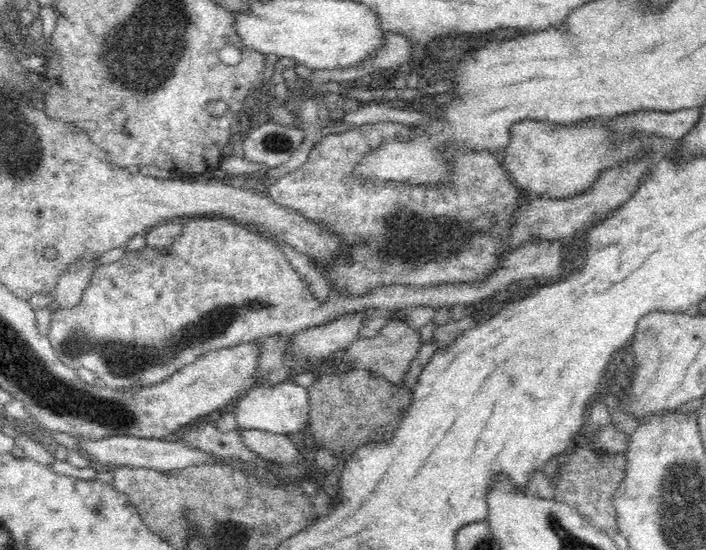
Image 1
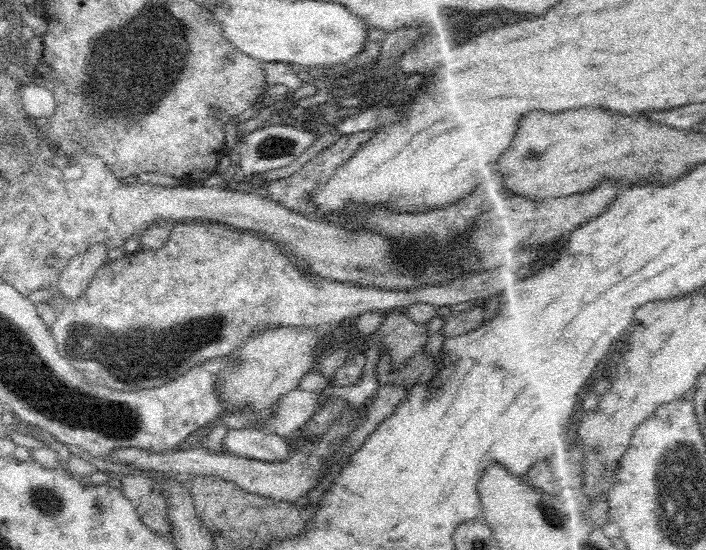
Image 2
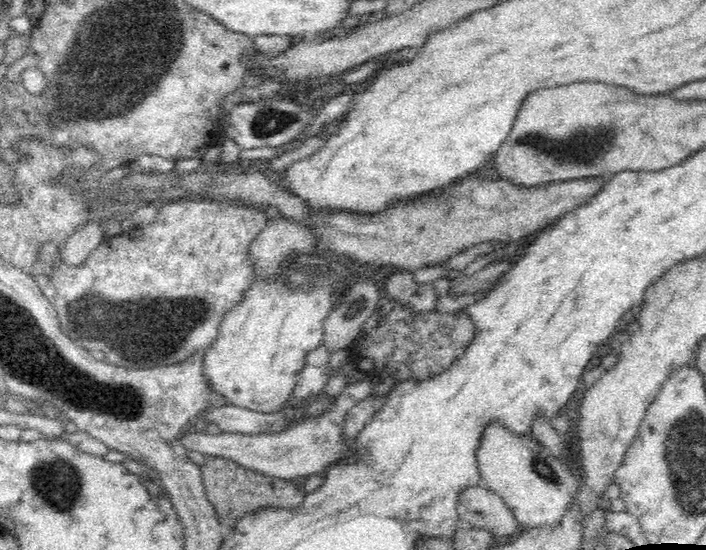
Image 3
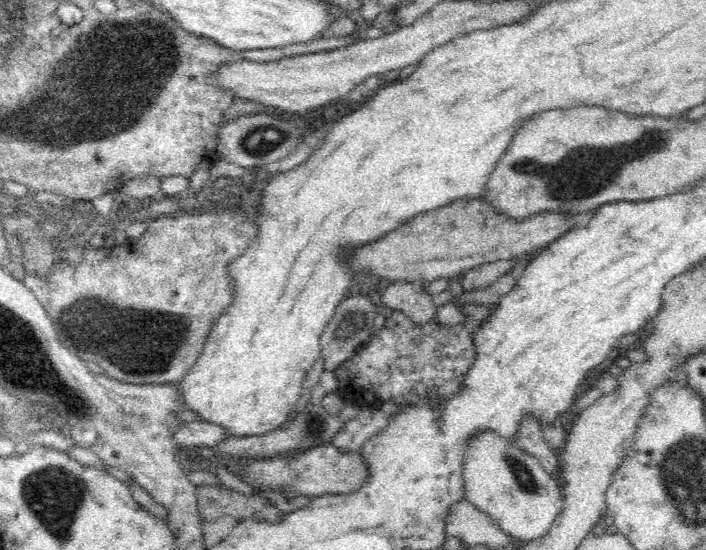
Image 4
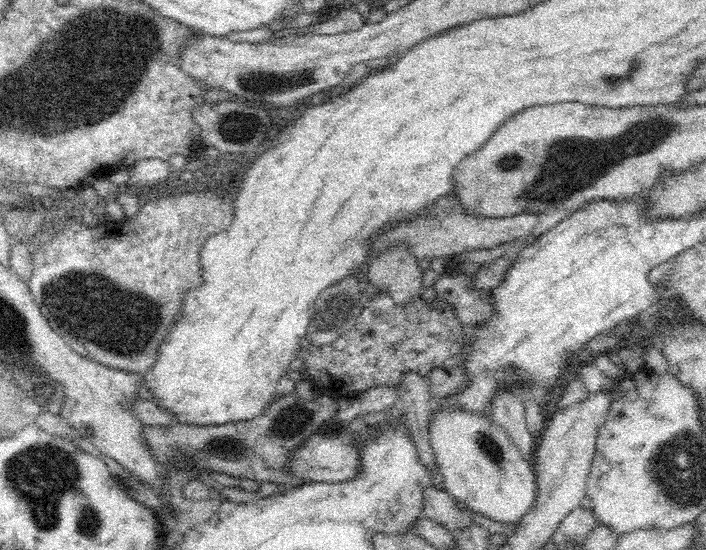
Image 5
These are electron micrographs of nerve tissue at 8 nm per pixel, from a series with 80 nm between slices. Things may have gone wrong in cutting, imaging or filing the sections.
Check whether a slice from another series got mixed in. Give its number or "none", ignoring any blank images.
none

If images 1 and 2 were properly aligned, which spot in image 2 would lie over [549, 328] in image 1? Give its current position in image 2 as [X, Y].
[547, 323]

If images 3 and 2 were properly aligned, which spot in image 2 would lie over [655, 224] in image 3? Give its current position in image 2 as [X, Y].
[651, 245]

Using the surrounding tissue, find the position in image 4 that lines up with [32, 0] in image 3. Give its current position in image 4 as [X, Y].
[35, 12]

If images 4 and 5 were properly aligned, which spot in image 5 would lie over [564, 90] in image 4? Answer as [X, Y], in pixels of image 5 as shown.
[554, 84]

